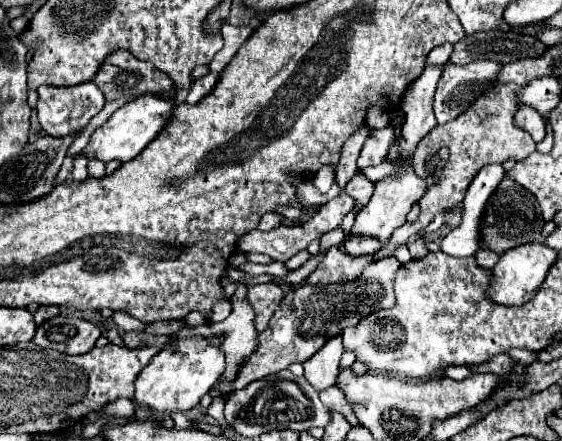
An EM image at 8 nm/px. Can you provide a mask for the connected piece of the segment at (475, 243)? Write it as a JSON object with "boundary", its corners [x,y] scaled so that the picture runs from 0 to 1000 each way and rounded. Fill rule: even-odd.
{"boundary":[[[888,372],[859,376],[849,390],[849,399],[842,404],[838,422],[831,426],[831,440],[824,454],[820,508],[813,517],[806,517],[785,549],[788,571],[824,585],[824,580],[838,580],[852,562],[859,562],[856,508],[859,508],[859,490],[863,490],[863,467],[895,404],[899,404],[899,385]]]}

